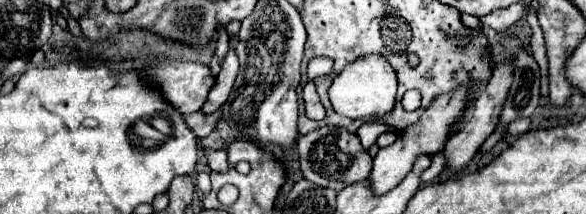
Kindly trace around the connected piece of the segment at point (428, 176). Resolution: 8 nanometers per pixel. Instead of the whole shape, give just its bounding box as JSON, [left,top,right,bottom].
[421,153,445,183]

